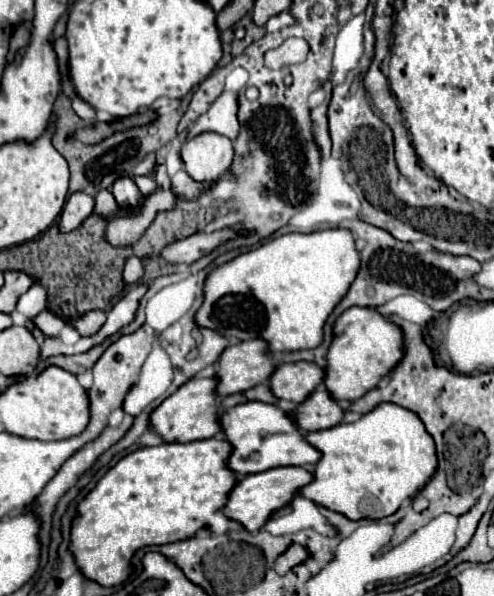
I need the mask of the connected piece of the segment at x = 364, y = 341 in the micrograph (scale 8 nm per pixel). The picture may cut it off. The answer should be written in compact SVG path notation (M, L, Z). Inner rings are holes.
M353 306L339 316L333 328L333 344L325 368L327 390L335 400L353 402L377 388L381 378L401 362L401 354L405 354L405 334L401 334L401 328L389 322L381 312L377 312L377 308Z

